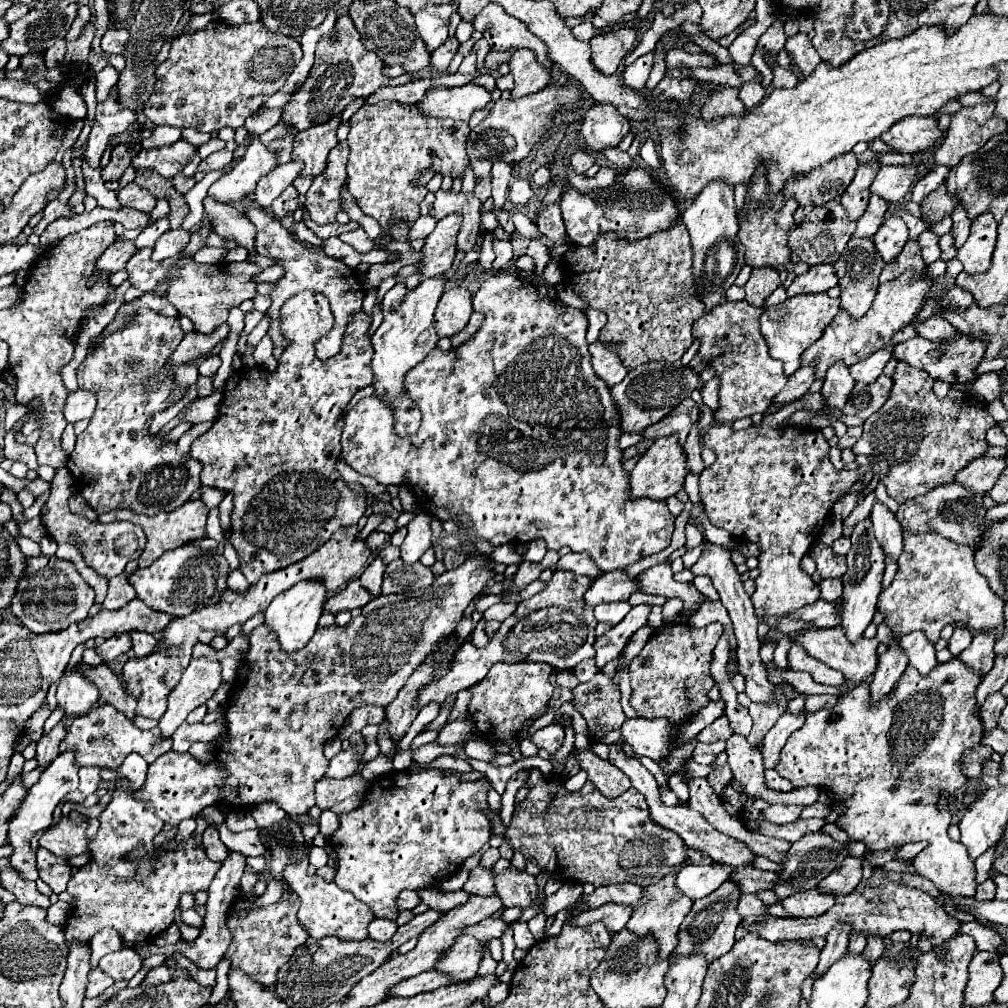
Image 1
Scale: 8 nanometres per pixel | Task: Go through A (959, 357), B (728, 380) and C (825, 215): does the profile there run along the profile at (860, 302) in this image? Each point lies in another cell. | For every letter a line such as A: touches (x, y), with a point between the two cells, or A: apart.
A: apart
B: apart
C: touches (843, 250)

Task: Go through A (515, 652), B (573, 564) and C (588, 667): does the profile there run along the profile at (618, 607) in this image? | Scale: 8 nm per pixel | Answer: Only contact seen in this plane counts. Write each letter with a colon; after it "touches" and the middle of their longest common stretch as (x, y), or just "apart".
A: touches (594, 615)
B: apart
C: apart

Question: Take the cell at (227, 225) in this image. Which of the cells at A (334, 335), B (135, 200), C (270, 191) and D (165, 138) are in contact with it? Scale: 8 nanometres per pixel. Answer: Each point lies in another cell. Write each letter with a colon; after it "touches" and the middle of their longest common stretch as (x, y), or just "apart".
A: touches (255, 230)
B: apart
C: apart
D: apart

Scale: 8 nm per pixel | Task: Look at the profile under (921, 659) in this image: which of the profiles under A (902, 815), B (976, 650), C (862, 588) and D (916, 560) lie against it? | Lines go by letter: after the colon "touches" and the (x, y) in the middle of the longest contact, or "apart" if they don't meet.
A: touches (919, 671)
B: apart
C: apart
D: touches (923, 632)

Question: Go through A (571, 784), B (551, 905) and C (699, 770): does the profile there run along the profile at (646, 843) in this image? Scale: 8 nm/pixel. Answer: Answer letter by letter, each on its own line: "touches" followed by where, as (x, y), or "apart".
A: touches (574, 790)
B: touches (574, 881)
C: apart

